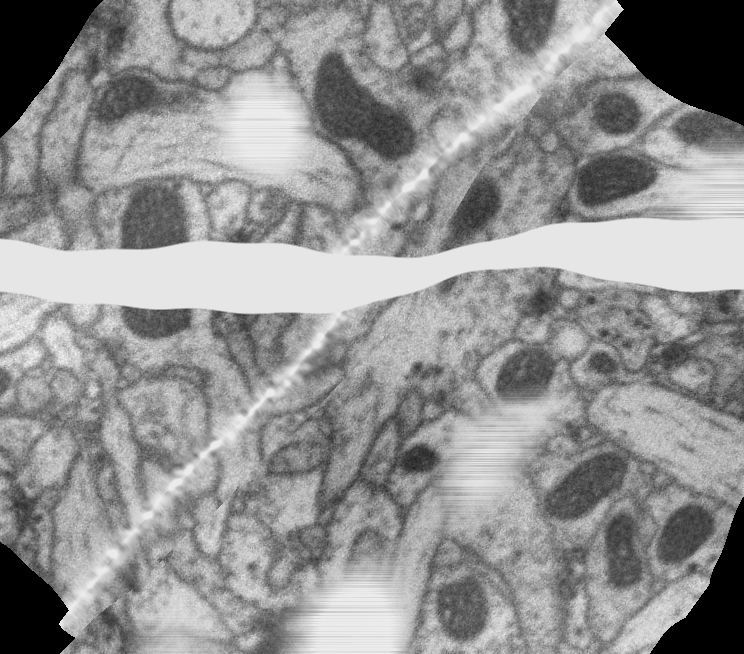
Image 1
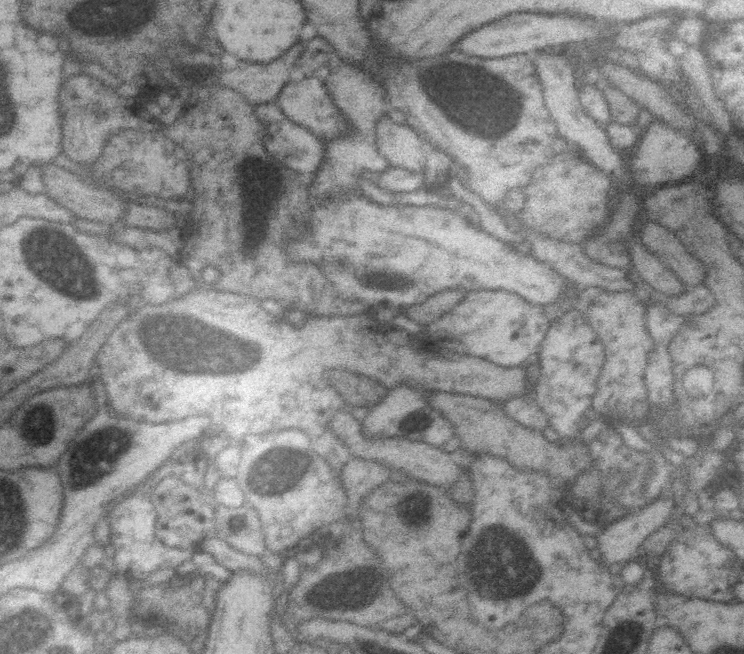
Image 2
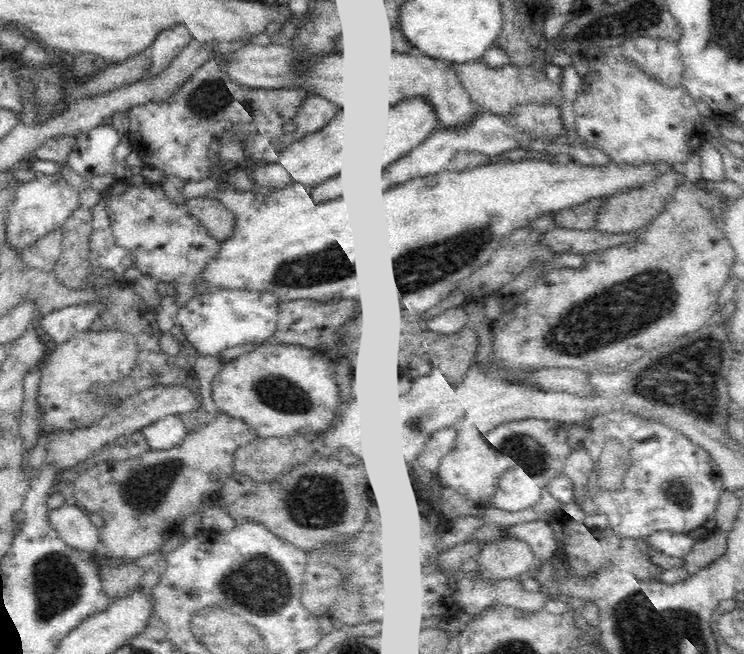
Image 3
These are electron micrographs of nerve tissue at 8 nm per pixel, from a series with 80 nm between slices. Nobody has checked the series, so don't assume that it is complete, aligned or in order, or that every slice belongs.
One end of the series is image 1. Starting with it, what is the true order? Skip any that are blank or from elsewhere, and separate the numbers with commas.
1, 2, 3

